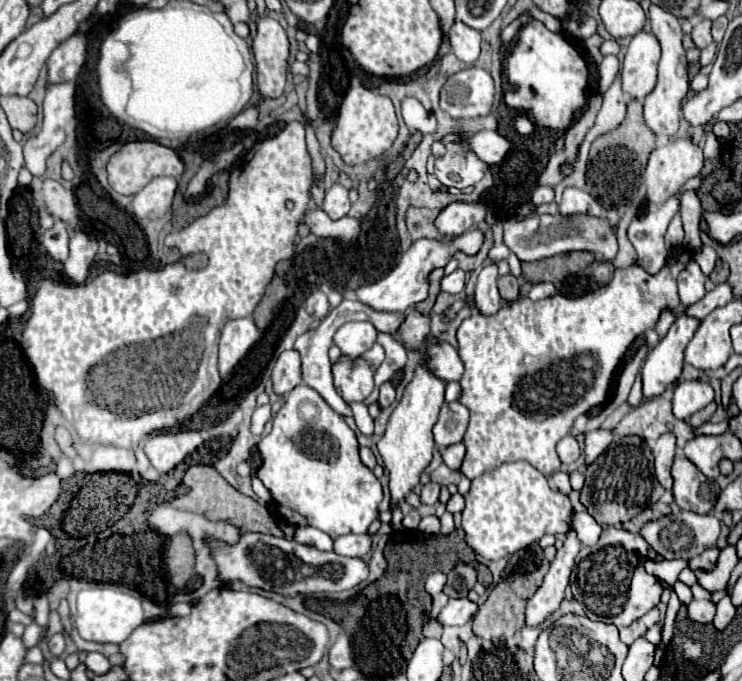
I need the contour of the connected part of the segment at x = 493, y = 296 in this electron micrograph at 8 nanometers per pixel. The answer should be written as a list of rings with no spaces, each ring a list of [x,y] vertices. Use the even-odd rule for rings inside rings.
[[[486,266],[482,268],[480,276],[478,276],[478,284],[476,284],[476,308],[480,314],[484,316],[492,316],[500,310],[502,306],[502,298],[498,294],[496,288],[496,280],[498,280],[498,270],[496,266]]]

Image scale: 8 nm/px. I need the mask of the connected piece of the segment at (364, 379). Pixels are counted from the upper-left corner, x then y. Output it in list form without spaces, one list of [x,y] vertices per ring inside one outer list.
[[[340,356],[332,364],[334,388],[346,402],[362,402],[374,388],[374,370],[362,358]]]

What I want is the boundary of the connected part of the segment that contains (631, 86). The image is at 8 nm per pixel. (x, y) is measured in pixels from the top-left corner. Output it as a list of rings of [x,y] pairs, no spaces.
[[[638,32],[626,52],[622,66],[622,90],[636,100],[646,98],[656,86],[660,46],[650,32]]]

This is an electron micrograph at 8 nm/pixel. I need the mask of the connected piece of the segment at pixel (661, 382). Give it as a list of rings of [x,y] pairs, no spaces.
[[[676,318],[668,334],[658,342],[656,348],[648,352],[640,370],[642,400],[662,396],[668,390],[668,386],[672,386],[680,378],[684,368],[684,350],[692,340],[698,324],[700,322],[696,318]]]

